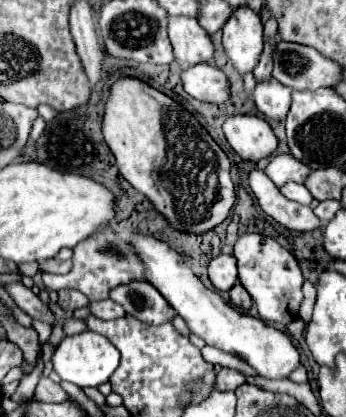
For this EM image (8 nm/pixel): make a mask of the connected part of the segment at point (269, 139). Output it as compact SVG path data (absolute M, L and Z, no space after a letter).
M232 116L224 122L224 134L228 144L234 148L234 152L244 158L244 160L252 160L258 162L260 158L268 158L274 154L274 150L278 148L278 138L272 132L270 124L258 116Z

